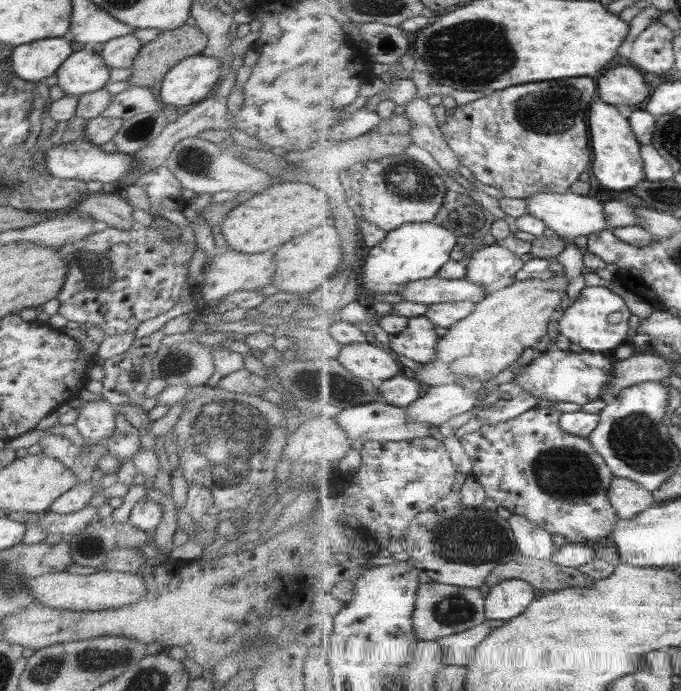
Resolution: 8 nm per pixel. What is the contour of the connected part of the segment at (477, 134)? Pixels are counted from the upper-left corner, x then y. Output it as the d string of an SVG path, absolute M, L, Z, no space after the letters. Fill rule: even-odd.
M575 78L575 80L553 80L553 82L543 82L543 84L519 84L519 86L513 86L505 88L501 91L493 92L491 95L481 97L474 102L470 102L461 106L457 106L454 110L453 116L446 118L446 122L441 125L441 131L443 132L446 141L449 146L455 151L455 154L459 157L460 164L467 167L476 180L487 186L493 186L497 191L500 191L500 195L506 198L517 198L520 200L526 200L535 196L535 194L541 194L543 192L565 194L569 192L571 184L577 184L579 176L589 168L591 164L591 148L589 148L589 128L587 128L587 114L589 114L589 108L595 100L595 94L597 94L597 82L593 78Z

